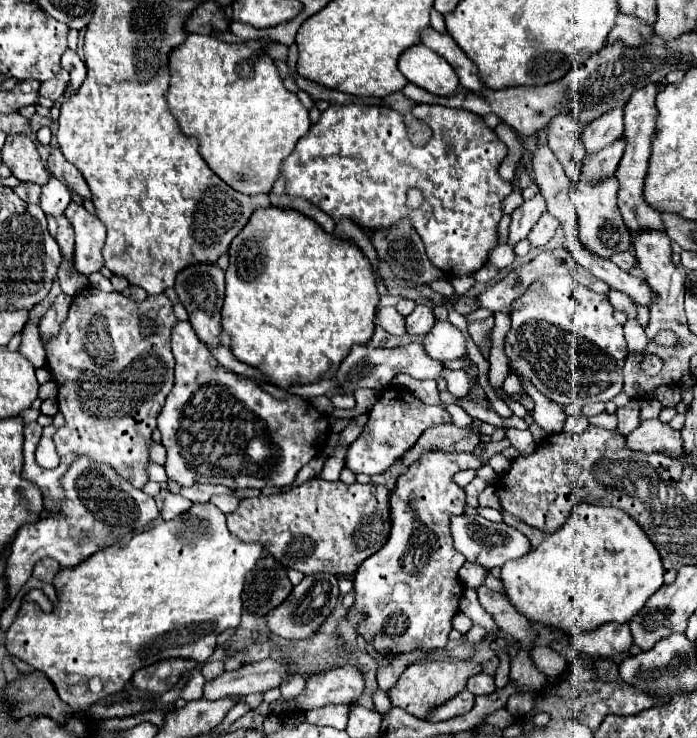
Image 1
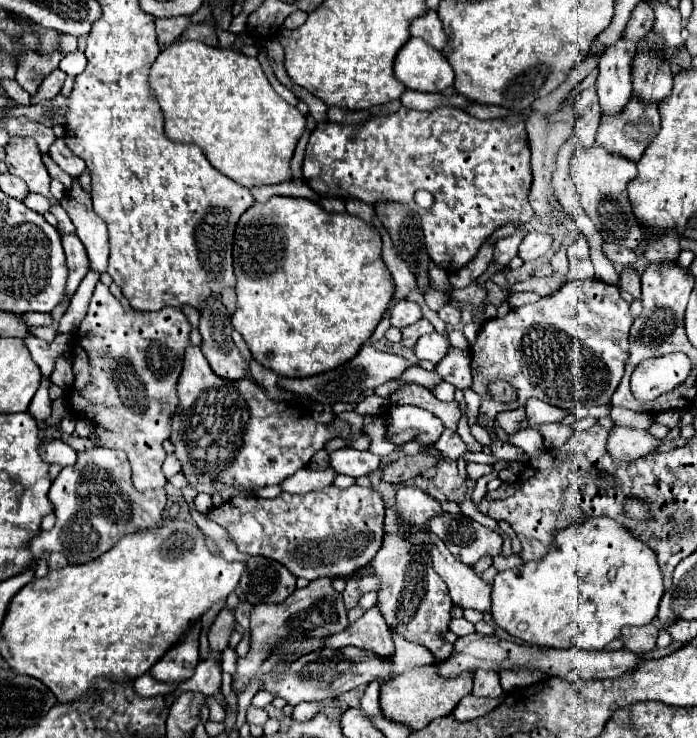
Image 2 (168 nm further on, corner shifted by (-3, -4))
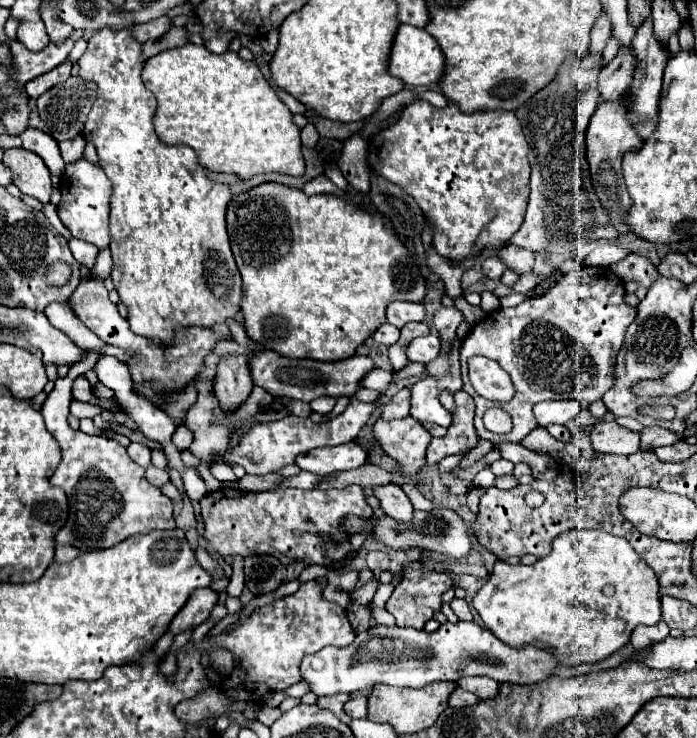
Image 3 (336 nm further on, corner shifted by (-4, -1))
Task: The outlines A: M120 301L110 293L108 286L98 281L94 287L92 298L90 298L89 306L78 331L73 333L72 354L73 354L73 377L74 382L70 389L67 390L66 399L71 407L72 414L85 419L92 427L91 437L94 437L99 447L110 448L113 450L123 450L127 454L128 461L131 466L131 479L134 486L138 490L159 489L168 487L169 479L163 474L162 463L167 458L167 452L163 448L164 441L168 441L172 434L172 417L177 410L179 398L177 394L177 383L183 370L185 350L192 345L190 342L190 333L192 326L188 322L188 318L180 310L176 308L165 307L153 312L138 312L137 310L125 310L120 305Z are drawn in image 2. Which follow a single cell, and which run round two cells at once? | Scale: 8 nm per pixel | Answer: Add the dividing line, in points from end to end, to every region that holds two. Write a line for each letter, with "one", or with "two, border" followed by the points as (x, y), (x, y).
A: one

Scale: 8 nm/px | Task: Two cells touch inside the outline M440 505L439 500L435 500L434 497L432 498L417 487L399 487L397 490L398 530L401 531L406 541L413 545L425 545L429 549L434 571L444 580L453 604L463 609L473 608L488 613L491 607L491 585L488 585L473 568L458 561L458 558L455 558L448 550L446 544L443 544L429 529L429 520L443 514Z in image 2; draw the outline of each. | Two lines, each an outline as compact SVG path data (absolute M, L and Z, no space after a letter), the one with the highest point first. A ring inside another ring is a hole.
M401 486L397 490L397 523L412 523L429 529L429 520L443 514L441 502L417 487Z
M412 523L398 524L398 530L401 531L406 541L411 542L413 545L425 545L425 547L429 549L434 571L439 574L442 580L444 580L448 587L453 604L462 607L463 609L473 608L474 610L478 610L483 613L488 613L490 611L491 585L488 585L473 568L458 561L458 558L453 556L446 547L446 544L443 544L436 534L432 533L430 529L420 528L418 526L414 526Z

